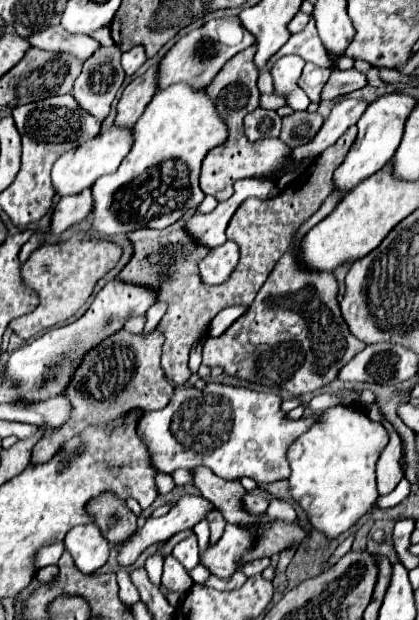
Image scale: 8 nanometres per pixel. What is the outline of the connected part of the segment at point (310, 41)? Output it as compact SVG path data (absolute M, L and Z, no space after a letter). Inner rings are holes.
M310 20L308 26L300 32L300 34L292 34L290 40L280 48L280 52L276 52L268 64L266 64L266 70L270 72L274 62L286 54L298 54L300 58L304 58L306 62L312 62L320 68L328 68L330 70L330 62L328 62L328 56L326 56L326 50L318 38L318 32L316 32L316 26L314 22ZM314 48L320 48L320 50L314 50Z

